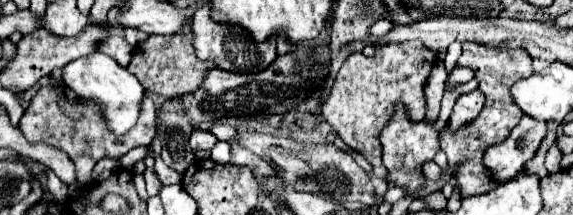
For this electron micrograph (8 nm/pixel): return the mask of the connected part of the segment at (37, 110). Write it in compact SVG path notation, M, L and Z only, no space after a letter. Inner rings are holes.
M42 86L32 98L24 116L20 118L18 128L28 142L46 142L54 148L64 150L76 164L78 182L88 184L92 180L90 172L100 158L120 158L132 148L146 146L152 142L152 138L156 136L156 106L150 96L144 96L134 130L130 130L130 134L116 136L110 134L110 130L106 130L106 122L102 122L102 110L98 110L94 102L78 98L72 90L64 86Z

